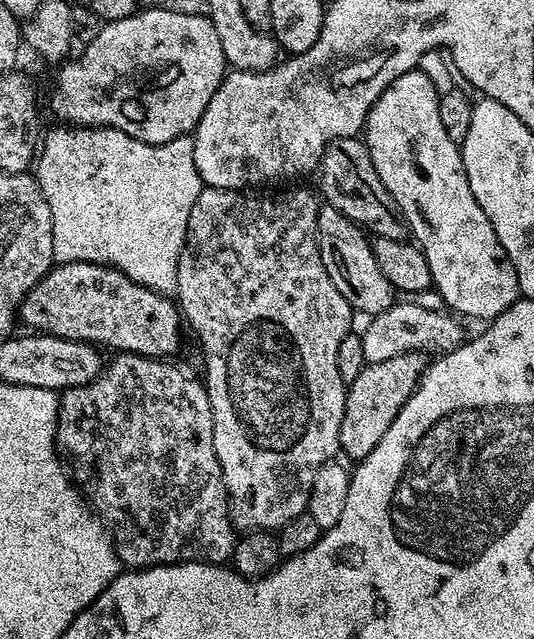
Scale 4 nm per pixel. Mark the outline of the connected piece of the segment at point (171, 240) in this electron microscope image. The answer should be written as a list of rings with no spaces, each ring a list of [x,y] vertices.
[[[56,126],[52,133],[45,135],[42,147],[38,152],[38,159],[34,164],[36,183],[39,184],[42,194],[46,198],[46,206],[50,206],[50,218],[54,230],[53,261],[56,264],[70,262],[90,262],[91,264],[106,264],[109,268],[116,268],[130,277],[135,284],[145,284],[150,290],[172,294],[176,291],[178,282],[178,258],[184,245],[184,235],[188,229],[190,210],[198,198],[202,181],[198,170],[194,166],[194,146],[192,136],[179,136],[165,144],[147,144],[141,140],[130,138],[122,134],[117,128],[81,128],[79,126]]]

